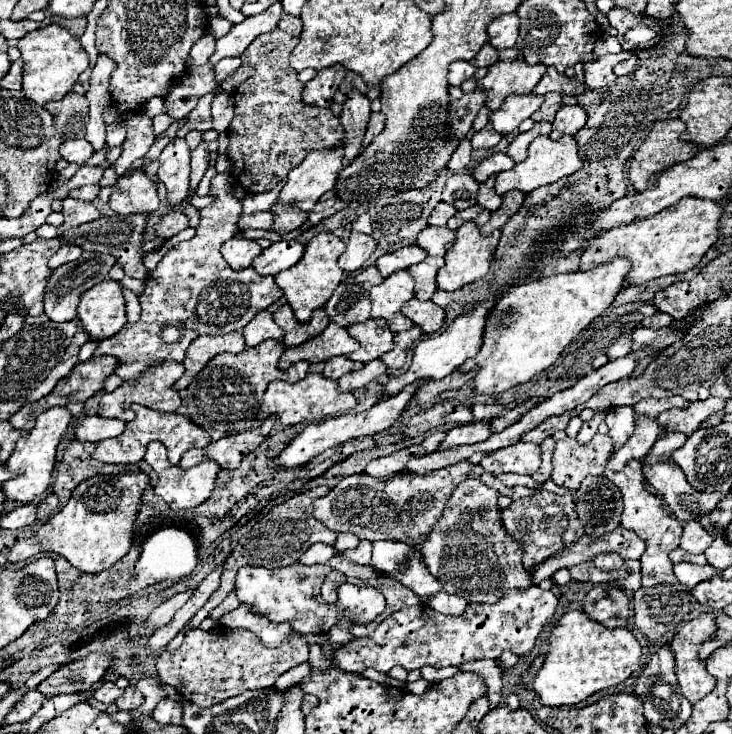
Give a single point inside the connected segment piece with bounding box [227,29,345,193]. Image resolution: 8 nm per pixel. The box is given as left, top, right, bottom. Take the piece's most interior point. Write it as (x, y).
(272, 130)

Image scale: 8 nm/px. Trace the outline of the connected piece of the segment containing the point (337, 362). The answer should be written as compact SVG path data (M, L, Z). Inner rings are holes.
M335 357L335 359L331 359L331 361L325 363L323 375L329 377L329 379L333 379L333 381L337 381L337 379L343 377L345 373L357 371L357 369L361 369L361 367L363 367L361 363L355 363L355 361L351 361L349 357Z

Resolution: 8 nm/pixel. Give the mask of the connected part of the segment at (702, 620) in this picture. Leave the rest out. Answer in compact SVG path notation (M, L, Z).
M701 613L693 621L685 623L679 633L671 641L671 649L677 657L677 679L681 693L691 701L697 703L715 687L715 679L709 677L705 669L705 661L697 659L697 651L701 643L715 635L715 615Z

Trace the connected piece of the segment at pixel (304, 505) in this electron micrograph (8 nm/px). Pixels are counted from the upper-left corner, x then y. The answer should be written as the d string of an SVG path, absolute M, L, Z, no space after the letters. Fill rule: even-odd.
M315 487L309 491L303 491L299 495L293 495L291 499L279 503L277 507L273 507L265 517L261 517L255 527L241 537L241 541L237 543L237 547L233 549L233 553L227 557L227 561L223 563L223 575L221 575L221 585L219 589L209 597L209 601L203 605L203 609L199 609L195 613L195 617L187 623L189 629L199 627L199 623L235 589L235 575L241 567L251 565L251 567L265 567L265 569L279 569L279 567L287 567L299 561L299 557L313 545L313 543L327 543L333 545L337 539L337 533L331 533L331 529L323 527L321 521L317 521L313 517L313 501L315 495L327 495L329 487Z

